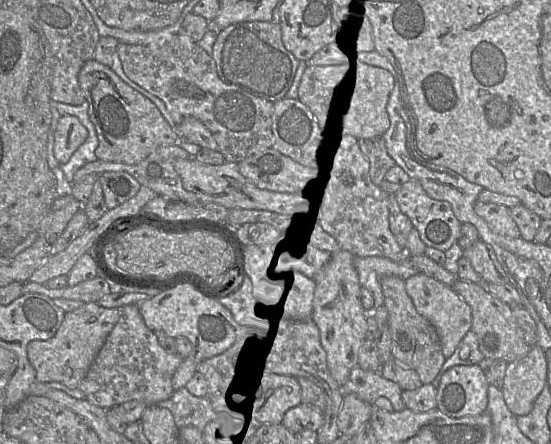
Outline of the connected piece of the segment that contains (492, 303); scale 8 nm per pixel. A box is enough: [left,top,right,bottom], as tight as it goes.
[452,279,531,363]

